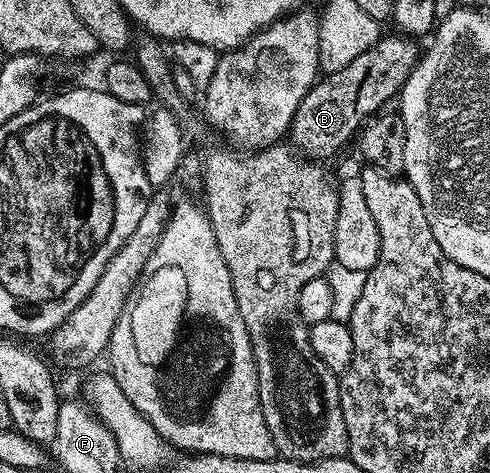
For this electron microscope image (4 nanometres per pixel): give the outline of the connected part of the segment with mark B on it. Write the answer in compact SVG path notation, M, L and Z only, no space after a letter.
M391 32L391 35L380 37L379 41L371 46L361 56L346 64L345 68L332 74L323 74L316 81L311 90L301 100L297 112L291 121L289 131L289 142L302 157L312 160L327 160L331 158L347 141L358 135L361 127L368 121L369 116L374 116L384 109L387 101L394 99L399 91L403 89L405 80L413 72L413 68L419 63L421 57L420 47L415 47L416 39L411 36L404 36L398 32Z

